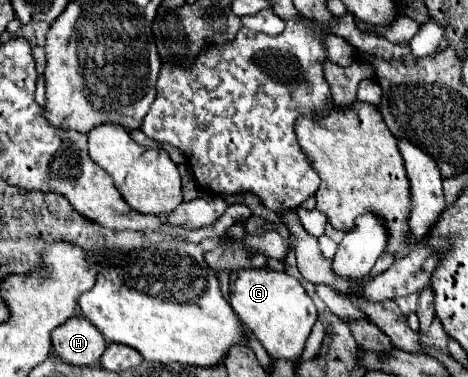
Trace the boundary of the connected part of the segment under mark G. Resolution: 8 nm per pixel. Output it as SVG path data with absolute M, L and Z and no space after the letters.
M269 266L235 270L229 274L229 304L243 324L255 332L255 338L271 358L299 360L305 340L317 320L317 308L297 278L275 272Z

